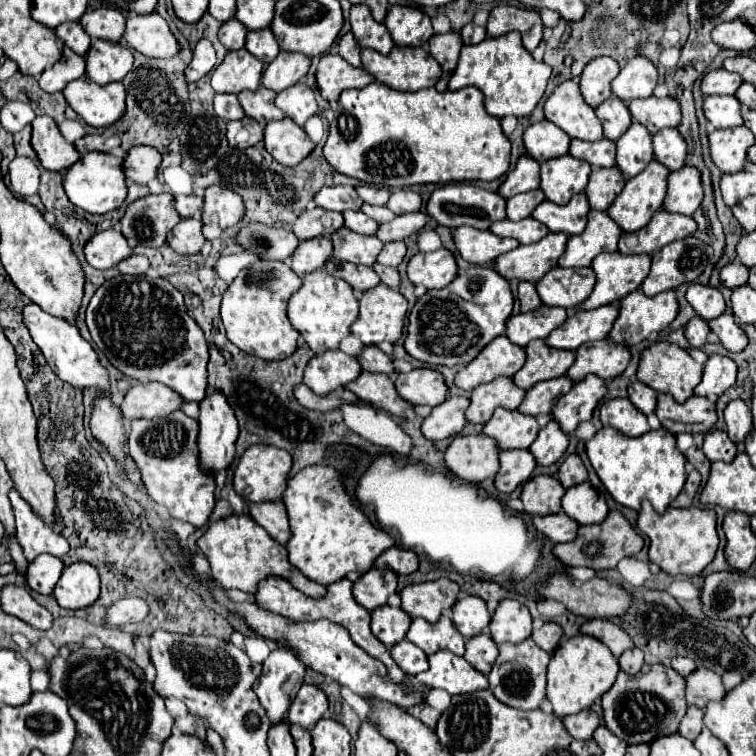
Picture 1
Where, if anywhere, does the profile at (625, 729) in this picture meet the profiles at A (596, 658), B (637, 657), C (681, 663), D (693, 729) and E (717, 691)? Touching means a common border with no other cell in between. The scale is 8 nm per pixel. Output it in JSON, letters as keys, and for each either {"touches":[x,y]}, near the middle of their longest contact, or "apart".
{"A":{"touches":[611,686]},"B":{"touches":[634,674]},"C":{"touches":[676,671]},"D":{"touches":[681,718]},"E":{"touches":[684,692]}}

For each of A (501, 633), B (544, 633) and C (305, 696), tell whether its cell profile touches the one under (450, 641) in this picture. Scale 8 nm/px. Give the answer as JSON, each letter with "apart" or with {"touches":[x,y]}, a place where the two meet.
{"A":"apart","B":"apart","C":"apart"}

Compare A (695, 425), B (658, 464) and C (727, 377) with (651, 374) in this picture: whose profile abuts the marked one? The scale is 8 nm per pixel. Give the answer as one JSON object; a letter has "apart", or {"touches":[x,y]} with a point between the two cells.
{"A":{"touches":[674,398]},"B":"apart","C":{"touches":[699,381]}}

